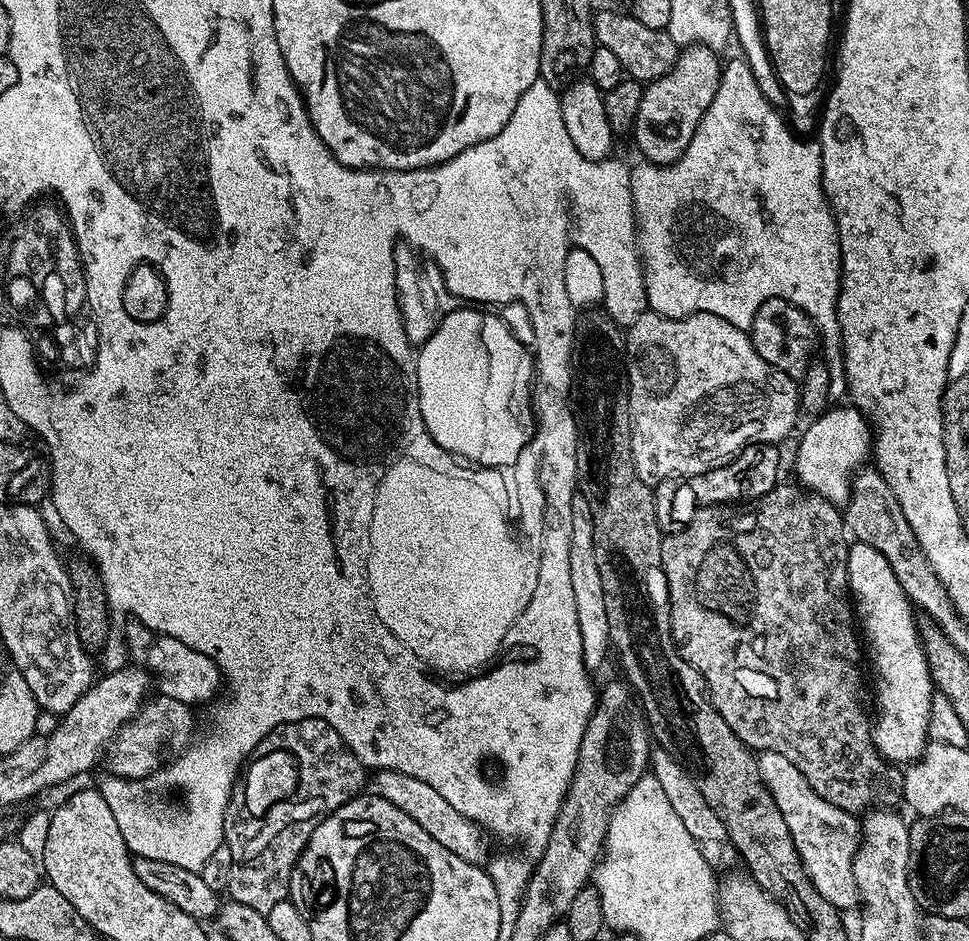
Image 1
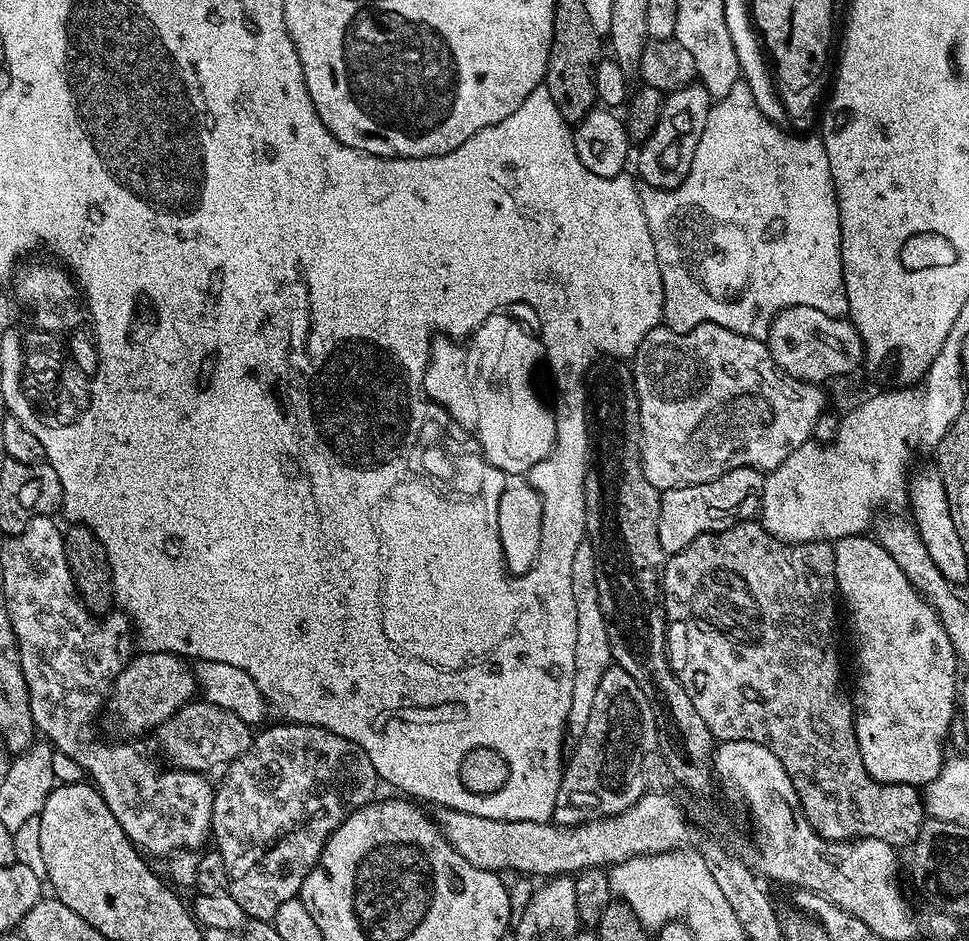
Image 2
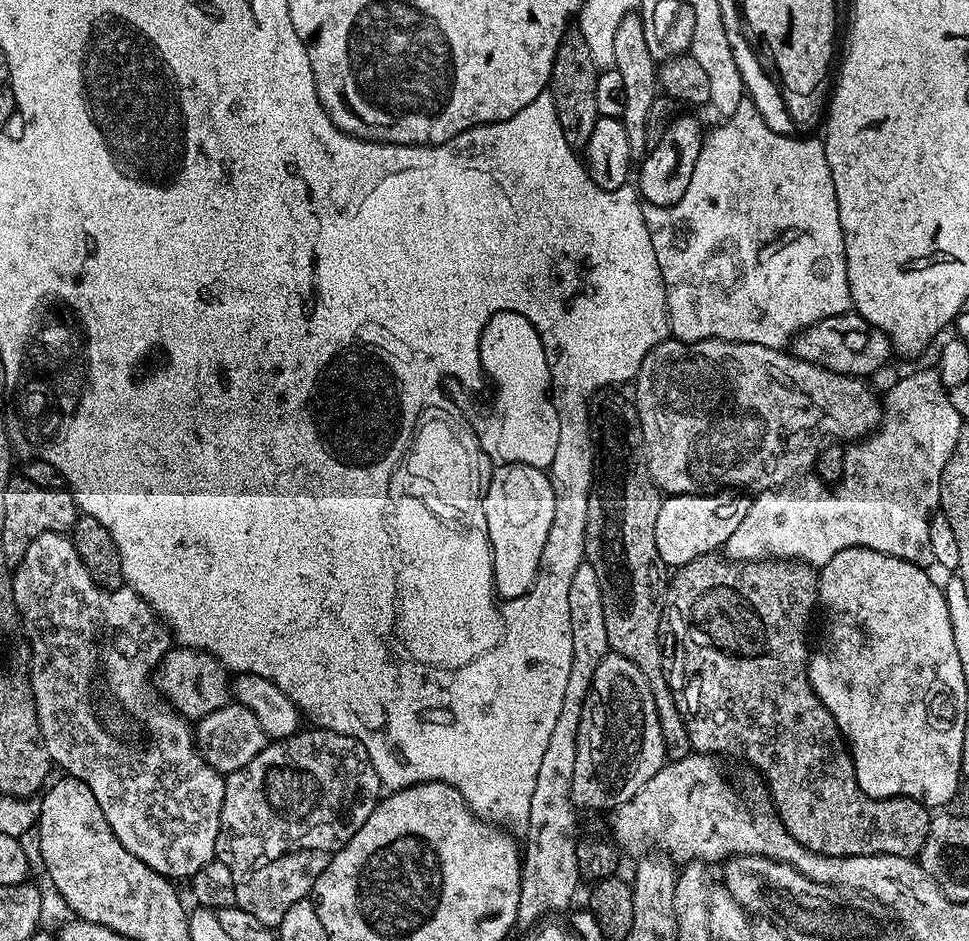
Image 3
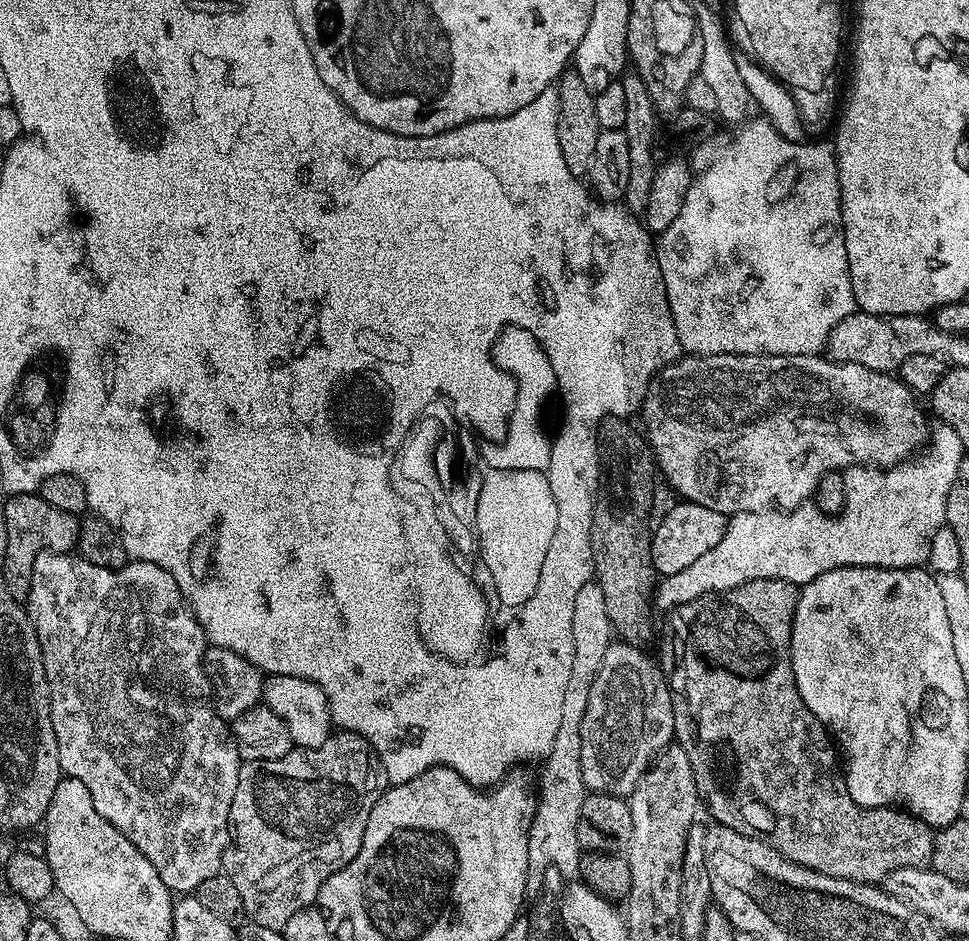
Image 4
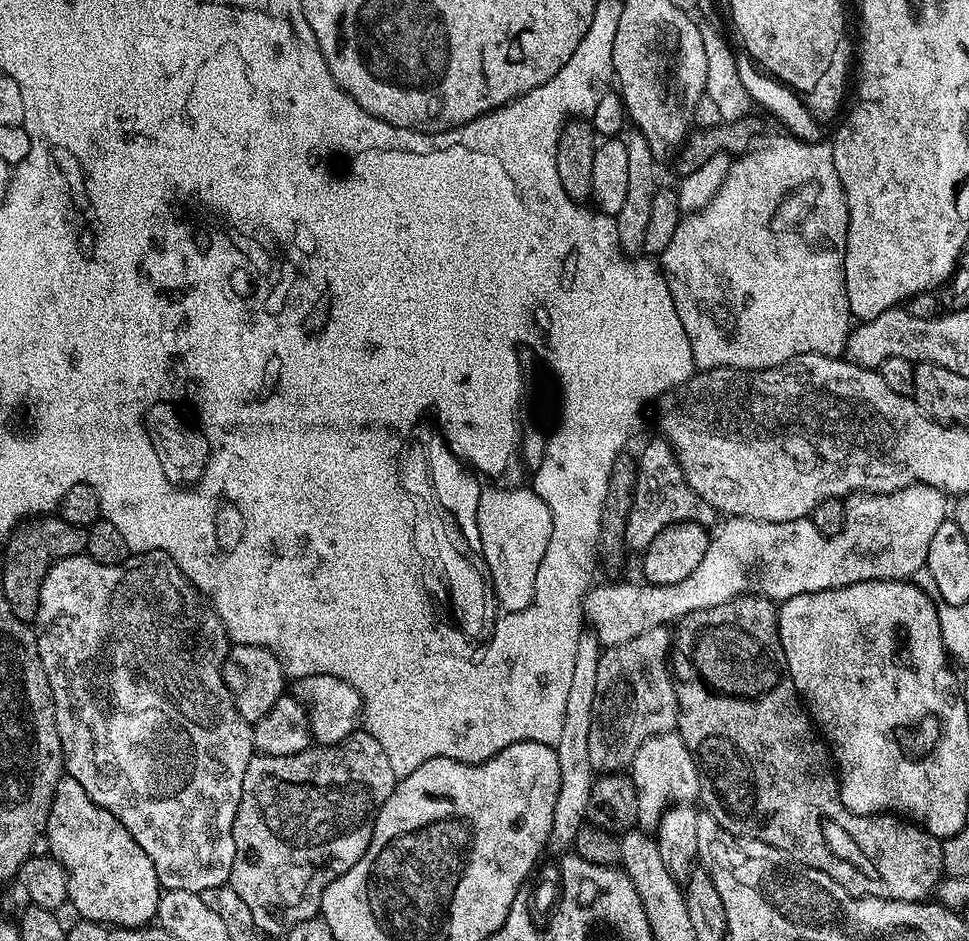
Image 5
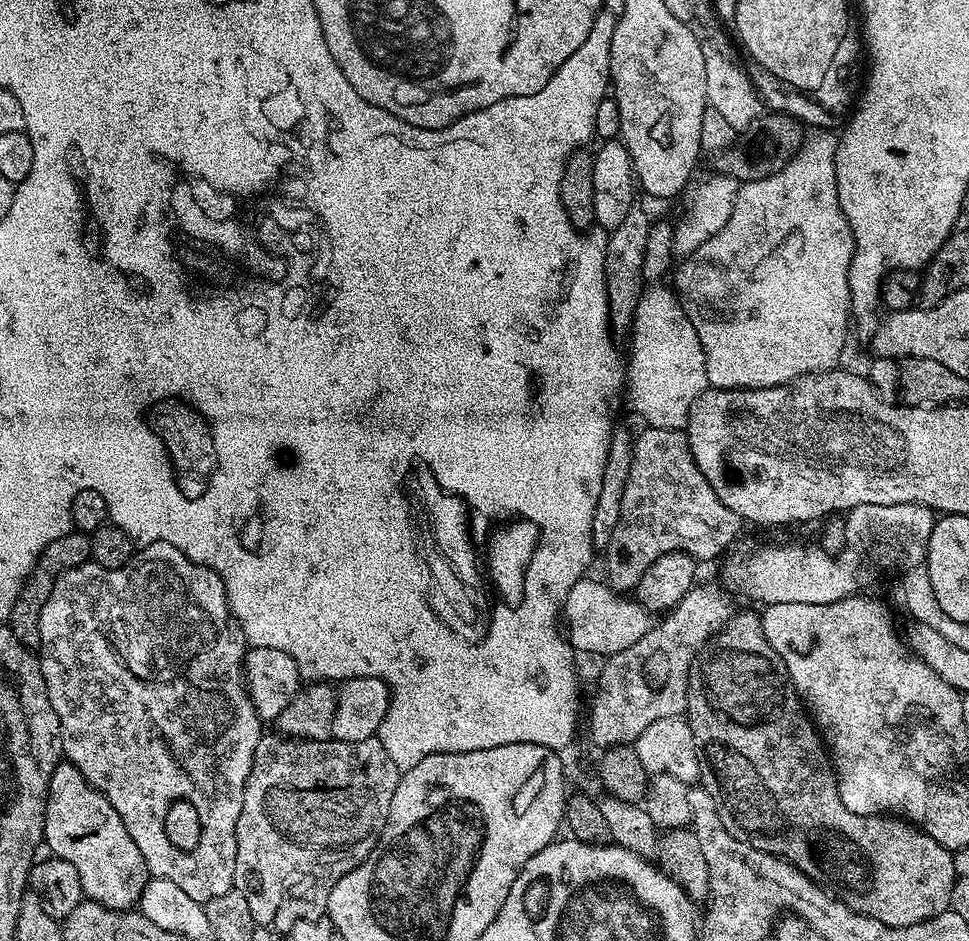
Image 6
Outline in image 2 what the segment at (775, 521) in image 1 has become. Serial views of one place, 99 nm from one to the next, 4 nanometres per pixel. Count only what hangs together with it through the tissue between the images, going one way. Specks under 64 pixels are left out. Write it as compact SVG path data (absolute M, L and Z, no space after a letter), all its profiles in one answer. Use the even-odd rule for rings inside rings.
M755 519L742 520L740 523L730 526L729 528L721 528L715 532L707 532L698 538L694 538L694 542L684 545L681 552L673 552L665 559L662 569L662 603L664 606L664 619L666 621L666 631L668 634L668 660L672 667L676 669L686 691L690 694L690 698L694 702L694 710L698 710L698 714L702 717L702 722L706 722L706 726L710 730L712 736L717 741L722 740L749 740L750 742L758 742L762 746L766 746L770 750L774 750L774 754L778 754L782 766L786 766L786 774L790 774L790 778L794 782L794 790L800 799L800 809L804 812L804 817L812 824L813 830L823 838L823 840L839 840L847 842L850 840L865 840L866 838L878 838L884 840L887 844L892 845L897 850L907 849L916 843L918 834L922 830L926 813L924 811L924 797L921 789L914 784L880 784L869 772L862 762L862 750L858 748L858 738L856 737L856 712L854 711L854 700L851 695L844 693L844 668L840 665L840 640L836 637L836 604L838 608L838 593L836 590L836 575L834 574L834 558L836 557L835 547L831 543L823 540L811 540L805 544L786 544L782 540L776 539L764 528L764 525Z

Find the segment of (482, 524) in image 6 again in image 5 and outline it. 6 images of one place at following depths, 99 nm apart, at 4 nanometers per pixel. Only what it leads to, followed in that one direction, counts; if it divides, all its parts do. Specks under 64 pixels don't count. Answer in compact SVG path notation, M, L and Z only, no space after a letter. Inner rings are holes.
M516 340L516 416L520 416L520 424L516 424L516 444L512 444L512 456L504 460L504 468L500 472L488 472L488 468L480 468L480 464L472 464L468 456L460 456L456 448L452 448L452 440L448 440L448 432L444 432L444 424L440 424L440 416L436 412L424 412L424 421L428 428L436 432L440 444L444 444L444 452L456 460L456 468L472 480L476 488L476 509L472 512L472 520L476 528L476 556L480 556L480 576L484 576L486 594L492 596L492 620L486 626L484 641L495 638L496 632L500 632L500 624L508 620L508 616L520 616L520 612L528 612L532 604L536 604L536 584L540 584L540 568L544 568L544 556L548 556L548 548L552 545L552 536L556 532L556 516L552 512L550 498L552 496L552 484L540 484L540 468L544 468L542 460L536 460L536 464L528 464L528 451L524 448L524 440L528 440L528 432L536 432L540 436L540 456L548 456L548 448L552 448L552 435L550 431L556 424L564 424L564 388L559 381L558 374L548 368L547 357L543 356L528 340ZM488 492L528 492L528 496L536 496L540 504L544 504L544 512L548 512L548 544L544 544L544 552L540 555L540 564L536 564L536 572L532 572L532 596L528 596L528 604L524 608L504 608L504 600L500 600L500 592L496 592L496 576L492 576L492 564L488 564L488 552L484 552L484 532L480 532L480 500L488 496Z

